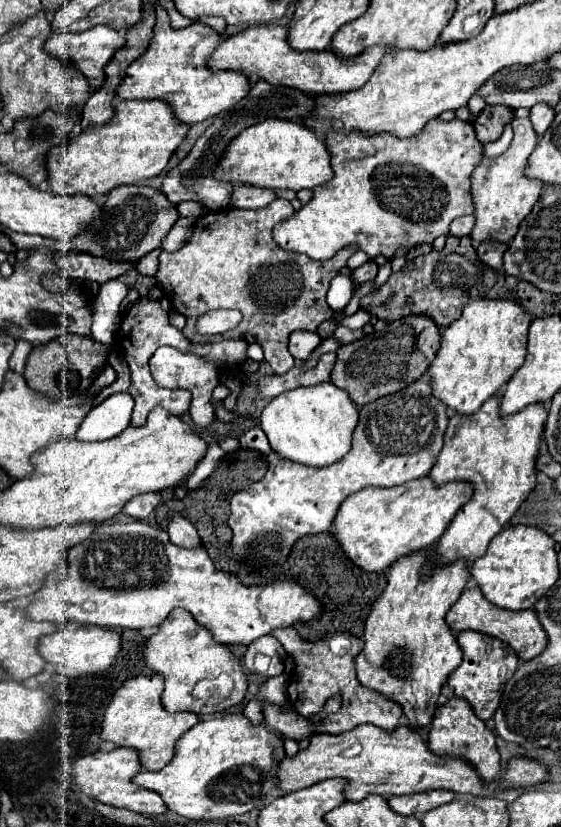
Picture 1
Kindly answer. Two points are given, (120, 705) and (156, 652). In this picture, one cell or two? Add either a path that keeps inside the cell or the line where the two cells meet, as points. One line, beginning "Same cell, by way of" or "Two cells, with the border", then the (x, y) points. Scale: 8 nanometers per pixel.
Two cells, with the border (151, 672), (160, 673), (165, 678), (165, 690), (161, 697), (165, 709), (171, 713), (183, 711)

